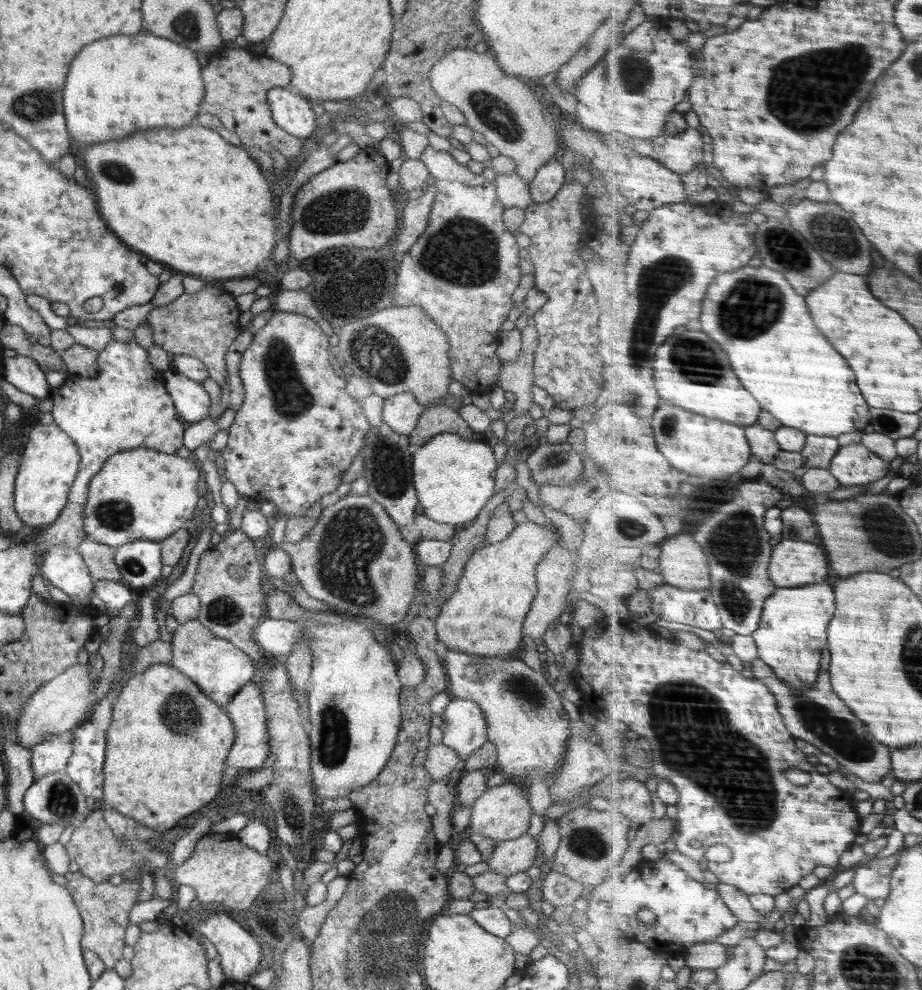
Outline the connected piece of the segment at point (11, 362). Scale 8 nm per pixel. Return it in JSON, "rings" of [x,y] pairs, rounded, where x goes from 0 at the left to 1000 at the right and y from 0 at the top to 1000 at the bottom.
{"rings":[[[15,359],[4,361],[1,366],[4,384],[28,398],[36,398],[43,404],[55,400],[55,390],[49,381],[50,374],[33,361]]]}

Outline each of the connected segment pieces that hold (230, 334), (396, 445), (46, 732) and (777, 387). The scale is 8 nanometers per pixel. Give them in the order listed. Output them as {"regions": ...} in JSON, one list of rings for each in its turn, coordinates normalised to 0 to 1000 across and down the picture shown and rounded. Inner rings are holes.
{"regions":[[[[226,288],[213,296],[196,297],[180,309],[169,310],[161,316],[157,325],[164,329],[166,345],[170,349],[187,360],[202,359],[217,363],[226,373],[227,382],[242,393],[246,381],[244,358],[260,336],[260,316],[254,299],[243,292]]],[[[401,430],[401,435],[395,441],[393,456],[388,461],[395,467],[396,478],[394,482],[399,487],[399,500],[412,508],[423,523],[435,533],[447,530],[452,522],[452,498],[448,489],[448,459],[449,453],[444,448],[440,439],[431,438],[423,430]],[[445,455],[445,457],[443,457]]],[[[82,670],[70,674],[61,685],[41,693],[33,707],[26,710],[24,721],[16,729],[16,742],[21,753],[33,758],[54,742],[67,741],[80,737],[86,731],[97,726],[102,713],[102,695],[106,688],[98,684],[95,670]]],[[[829,267],[825,270],[808,268],[803,273],[782,277],[769,292],[758,323],[755,327],[761,329],[761,334],[792,356],[796,374],[807,390],[818,396],[826,410],[849,429],[876,438],[910,441],[924,436],[936,437],[947,426],[946,412],[931,390],[924,370],[883,325],[875,299],[868,297],[845,273]]]]}

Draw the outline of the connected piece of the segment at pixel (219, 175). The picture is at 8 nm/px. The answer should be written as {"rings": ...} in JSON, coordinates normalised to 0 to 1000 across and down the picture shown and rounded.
{"rings":[[[207,124],[193,131],[150,133],[130,143],[98,145],[91,154],[94,178],[104,186],[106,210],[117,230],[138,249],[189,275],[216,281],[269,281],[299,248],[297,203],[275,157],[247,144],[235,131]]]}

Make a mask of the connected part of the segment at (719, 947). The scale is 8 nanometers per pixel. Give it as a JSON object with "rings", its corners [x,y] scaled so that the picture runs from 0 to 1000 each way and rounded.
{"rings":[[[778,951],[757,953],[743,963],[745,975],[751,980],[777,981],[790,975],[790,956]]]}

